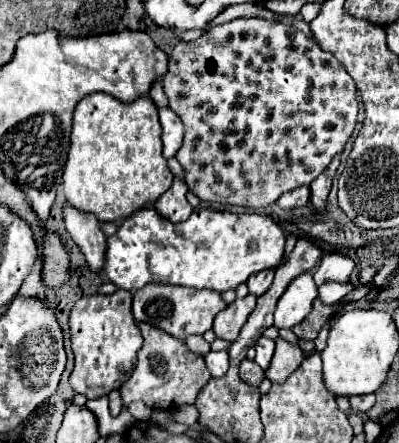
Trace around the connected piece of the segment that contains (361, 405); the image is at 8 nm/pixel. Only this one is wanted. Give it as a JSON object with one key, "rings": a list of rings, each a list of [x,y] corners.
{"rings":[[[356,395],[350,397],[350,405],[358,411],[368,411],[374,405],[374,395]]]}

